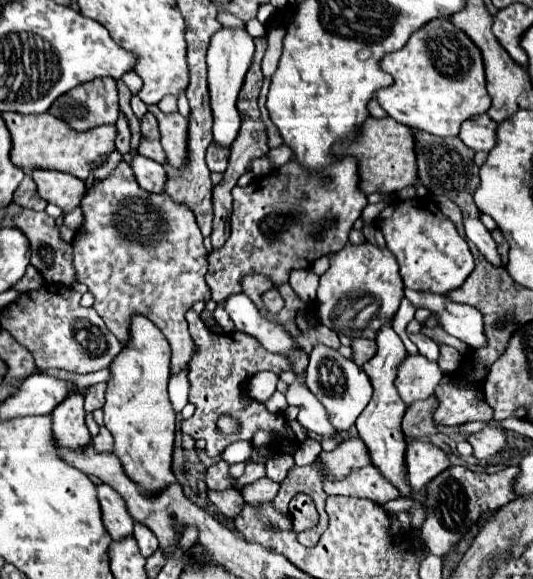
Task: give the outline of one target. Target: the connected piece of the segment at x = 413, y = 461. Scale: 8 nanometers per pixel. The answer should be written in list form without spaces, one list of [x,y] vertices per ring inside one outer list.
[[[421,440],[409,442],[407,452],[405,452],[405,462],[407,462],[409,484],[415,490],[421,490],[435,476],[439,476],[443,470],[451,466],[447,454],[441,448],[429,442],[421,442]]]

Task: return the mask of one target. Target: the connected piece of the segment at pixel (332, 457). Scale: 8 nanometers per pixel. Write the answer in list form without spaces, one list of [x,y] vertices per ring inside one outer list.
[[[355,436],[355,438],[347,438],[333,452],[321,452],[319,462],[325,464],[325,468],[329,468],[331,476],[341,478],[341,476],[347,476],[349,472],[369,464],[369,450],[363,444],[363,440],[359,436]]]

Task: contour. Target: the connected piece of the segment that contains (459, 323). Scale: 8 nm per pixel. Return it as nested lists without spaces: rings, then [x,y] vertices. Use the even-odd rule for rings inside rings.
[[[405,290],[405,298],[415,306],[415,310],[425,308],[431,312],[431,316],[437,318],[439,326],[463,340],[469,348],[481,348],[485,346],[485,334],[483,334],[483,320],[481,314],[465,304],[457,304],[441,294],[431,292],[417,292],[417,290]]]

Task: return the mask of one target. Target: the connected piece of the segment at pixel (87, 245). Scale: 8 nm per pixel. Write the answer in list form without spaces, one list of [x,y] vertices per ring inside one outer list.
[[[123,160],[107,180],[93,184],[93,188],[81,200],[81,210],[85,220],[73,238],[73,264],[77,270],[77,280],[95,296],[95,312],[105,320],[105,326],[119,338],[123,346],[129,342],[133,314],[149,318],[165,334],[171,346],[171,374],[187,370],[197,346],[187,330],[185,312],[193,306],[193,302],[211,298],[209,286],[205,284],[207,250],[203,248],[203,234],[197,228],[195,216],[189,212],[189,208],[183,208],[183,204],[173,204],[167,194],[147,194],[137,184],[131,166]]]

